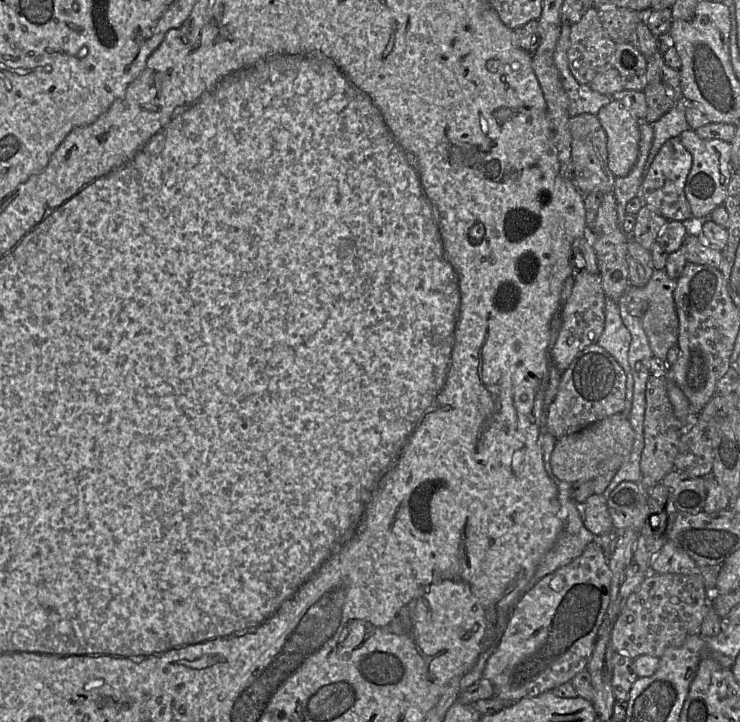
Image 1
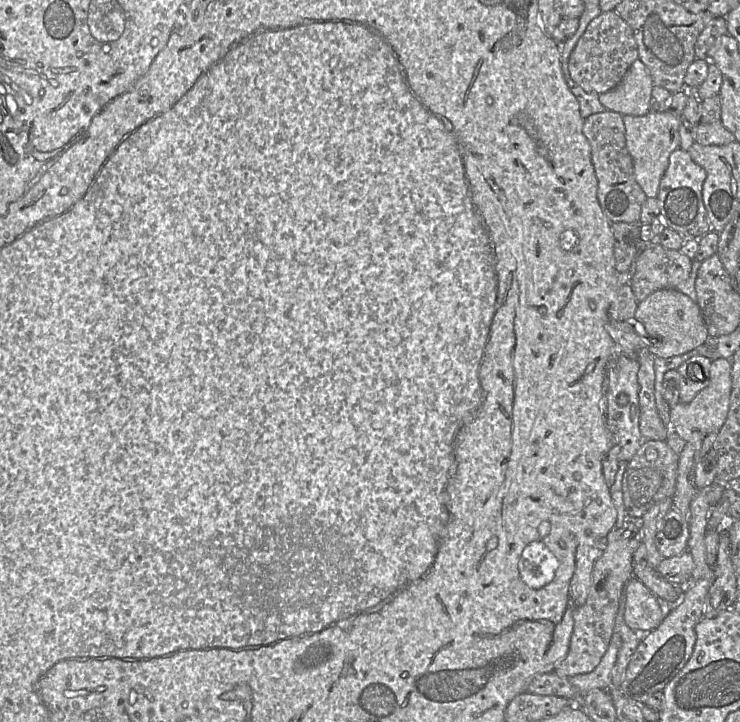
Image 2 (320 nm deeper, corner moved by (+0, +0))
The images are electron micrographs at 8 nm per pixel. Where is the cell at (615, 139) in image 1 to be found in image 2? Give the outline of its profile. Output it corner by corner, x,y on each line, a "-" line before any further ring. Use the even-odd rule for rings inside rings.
667,111
642,116
624,115
626,146
633,160
634,176
647,197
656,197
670,154
680,145
679,118

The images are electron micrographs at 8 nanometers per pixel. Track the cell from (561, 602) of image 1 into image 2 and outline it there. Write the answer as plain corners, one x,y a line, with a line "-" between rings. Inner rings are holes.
641,520
626,521
623,527
609,532
606,548
596,561
585,603
573,612
574,626
567,655
556,665
554,673
559,677
574,677
592,672
600,663
614,633
621,596
633,575
633,555
641,543

